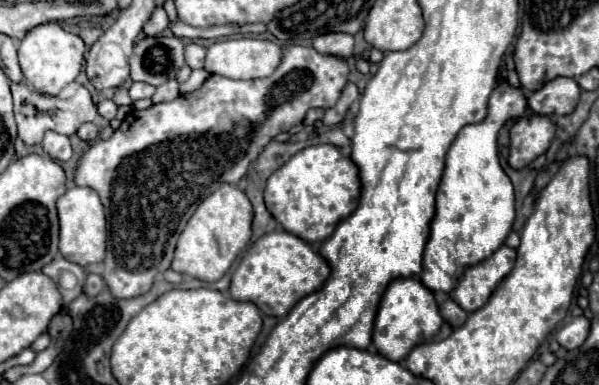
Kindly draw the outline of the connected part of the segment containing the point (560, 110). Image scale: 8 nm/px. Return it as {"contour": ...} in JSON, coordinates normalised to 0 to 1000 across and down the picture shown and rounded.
{"contour":[[[930,200],[923,210],[913,210],[900,236],[883,242],[883,283],[900,299],[917,304],[937,304],[960,283],[967,262],[967,221],[953,200]]]}

